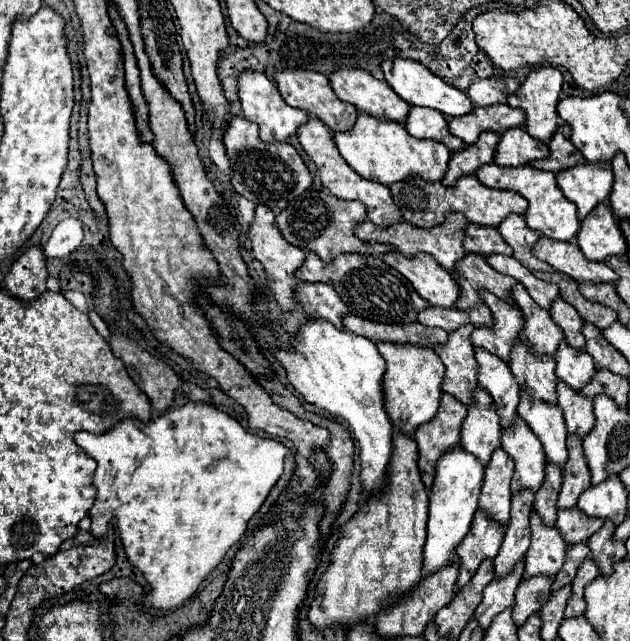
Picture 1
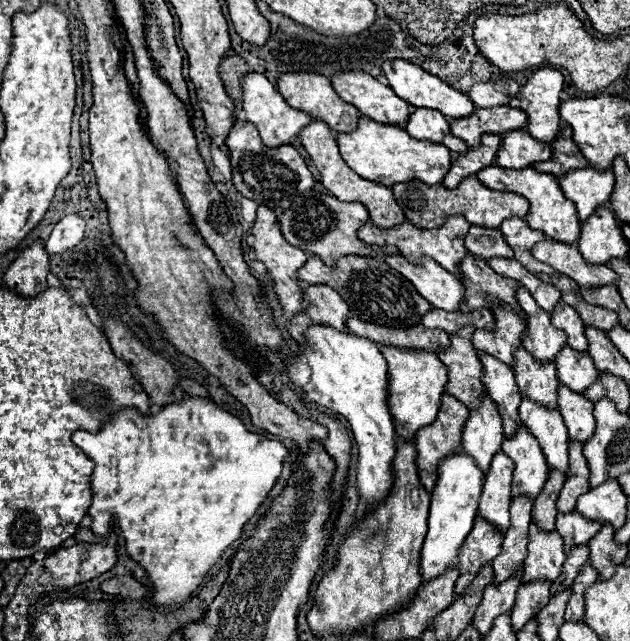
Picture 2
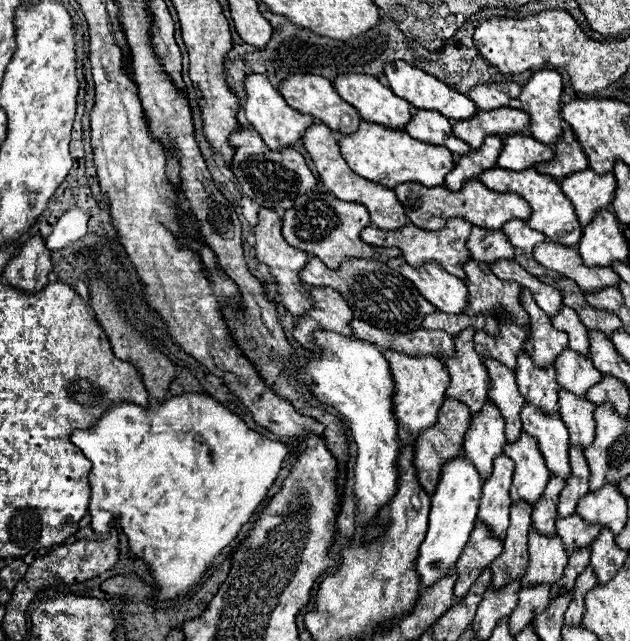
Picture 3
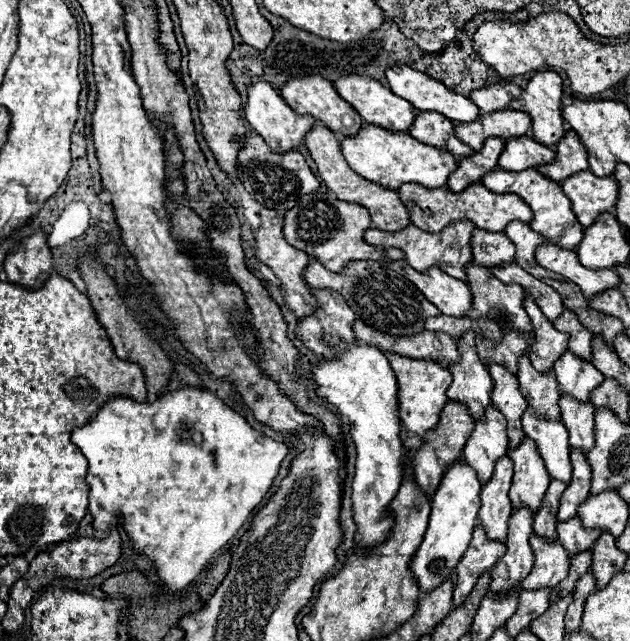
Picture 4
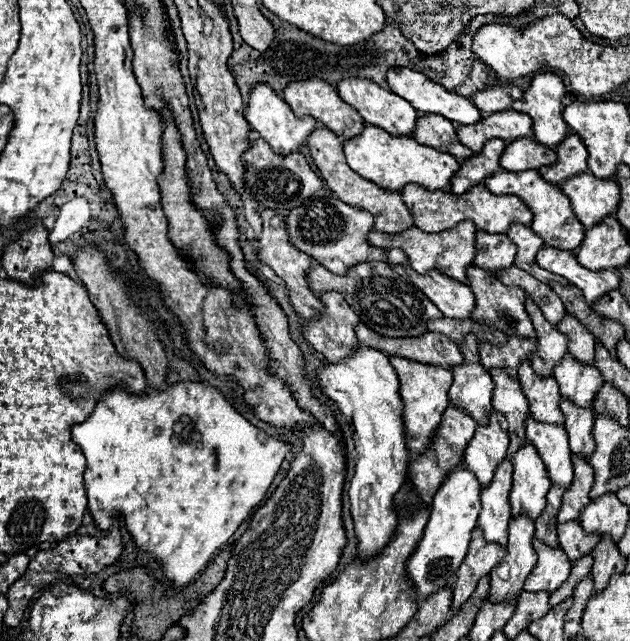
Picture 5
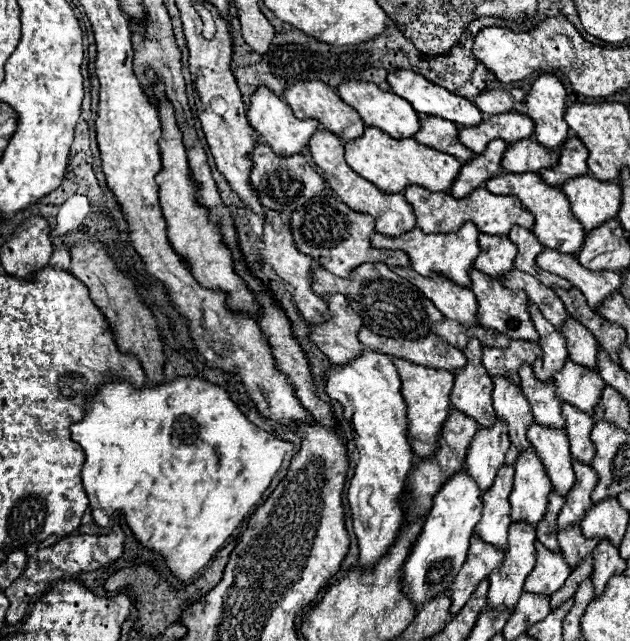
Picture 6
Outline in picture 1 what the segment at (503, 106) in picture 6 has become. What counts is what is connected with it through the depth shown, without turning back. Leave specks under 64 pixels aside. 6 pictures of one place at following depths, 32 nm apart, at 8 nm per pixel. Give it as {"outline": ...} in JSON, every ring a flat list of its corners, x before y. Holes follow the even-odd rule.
{"outline":[[496,78,474,82,466,90,466,94,476,106,494,106,494,104,506,104,508,102,506,84,502,80,496,80]]}

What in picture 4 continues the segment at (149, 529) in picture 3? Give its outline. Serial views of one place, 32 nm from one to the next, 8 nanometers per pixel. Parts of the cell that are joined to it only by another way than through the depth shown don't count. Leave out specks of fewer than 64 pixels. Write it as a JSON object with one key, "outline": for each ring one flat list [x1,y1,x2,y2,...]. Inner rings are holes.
{"outline":[[198,386,166,392,152,402,136,402,128,396,110,398,88,424,72,430,72,442,88,458,86,484,90,486,90,514,94,520,112,520,118,514,134,548,154,562,160,582,170,594,182,592,198,580,214,554,230,542,264,500,280,470,280,462,288,454,284,442,276,442,254,430,222,398]]}

